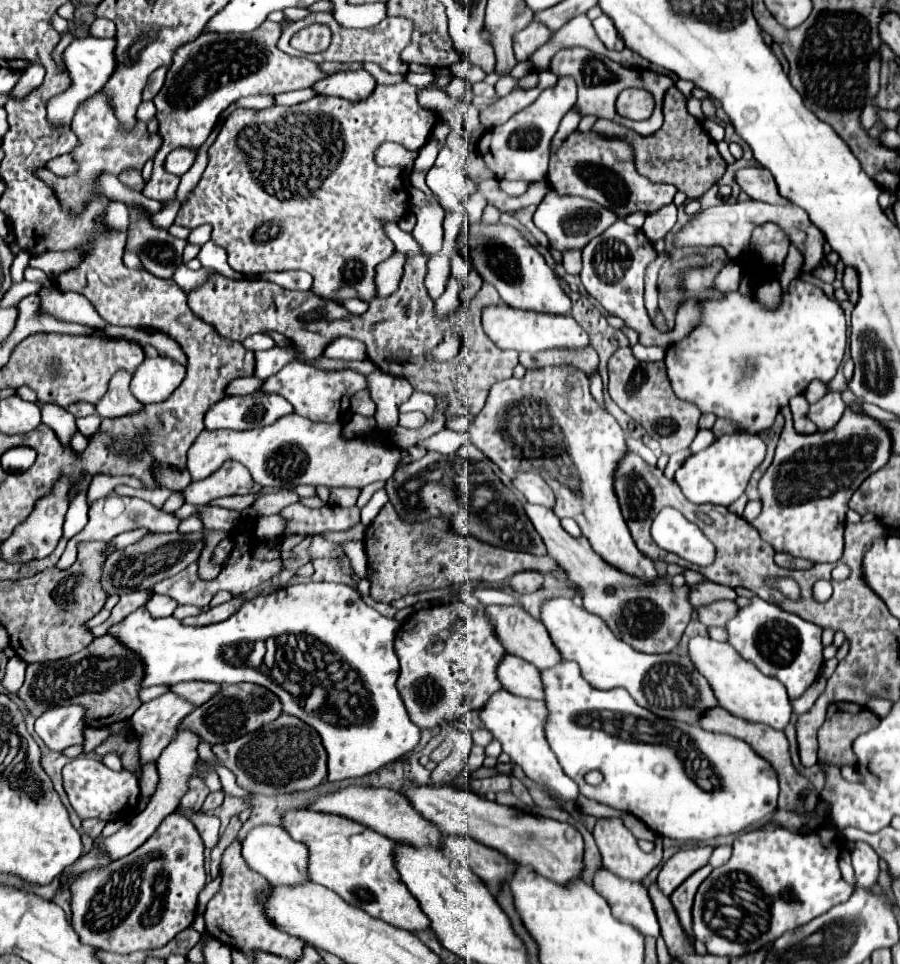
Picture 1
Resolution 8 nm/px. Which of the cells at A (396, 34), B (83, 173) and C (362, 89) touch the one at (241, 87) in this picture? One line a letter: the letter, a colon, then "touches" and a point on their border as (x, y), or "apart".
A: touches (291, 54)
B: touches (161, 144)
C: touches (321, 80)

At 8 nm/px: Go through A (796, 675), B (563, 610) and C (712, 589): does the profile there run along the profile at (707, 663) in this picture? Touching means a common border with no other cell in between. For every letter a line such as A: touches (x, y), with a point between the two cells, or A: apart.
A: touches (759, 669)
B: touches (703, 677)
C: apart

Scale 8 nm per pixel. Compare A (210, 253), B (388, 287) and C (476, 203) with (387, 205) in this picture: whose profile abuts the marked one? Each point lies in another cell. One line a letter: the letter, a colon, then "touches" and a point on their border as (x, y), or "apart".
A: touches (226, 257)
B: touches (376, 272)
C: apart

